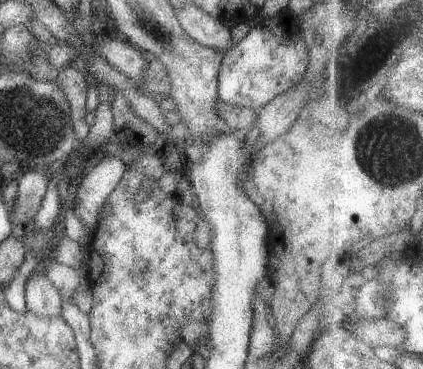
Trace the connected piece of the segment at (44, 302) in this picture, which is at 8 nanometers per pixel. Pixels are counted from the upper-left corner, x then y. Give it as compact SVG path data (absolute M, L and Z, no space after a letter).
M43 269L35 271L26 281L25 300L30 313L38 317L54 317L62 313L61 293L50 283Z

